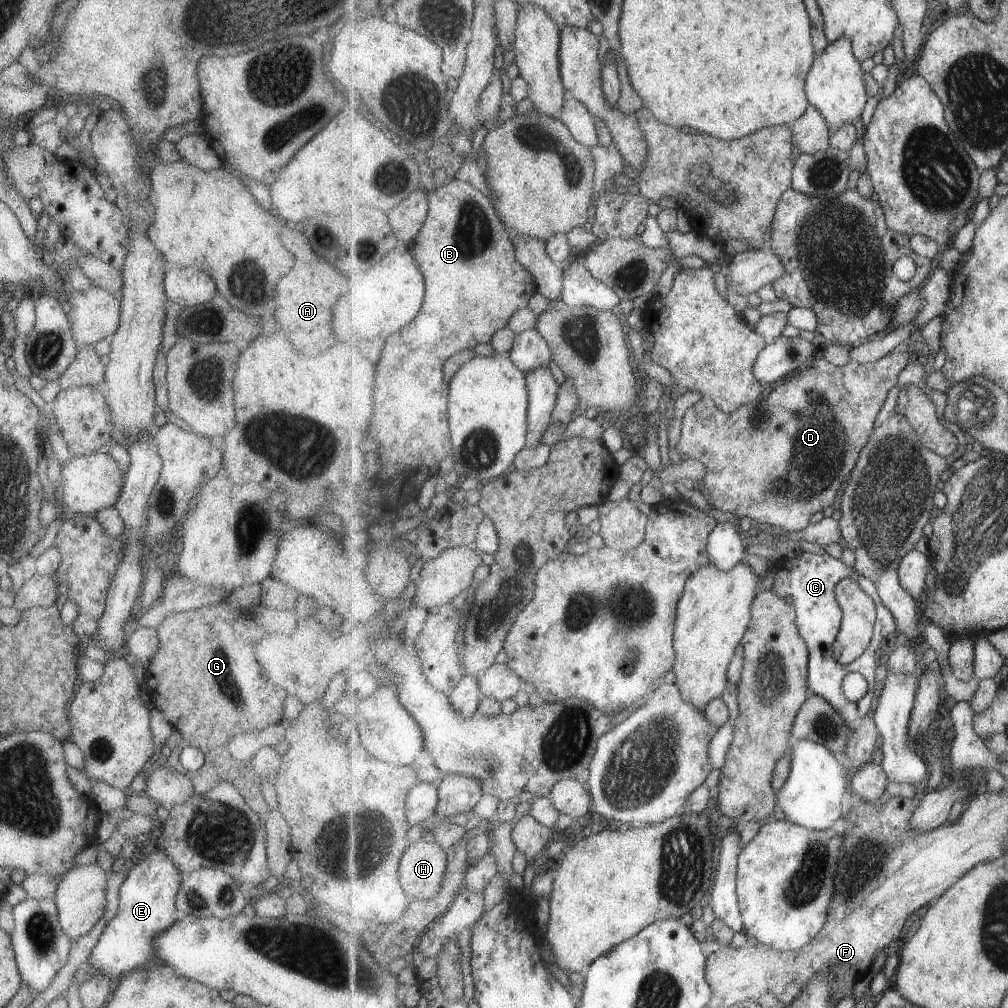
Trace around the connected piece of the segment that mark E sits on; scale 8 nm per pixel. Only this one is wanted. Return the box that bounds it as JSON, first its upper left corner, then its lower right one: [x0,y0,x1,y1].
[73,847,182,984]

